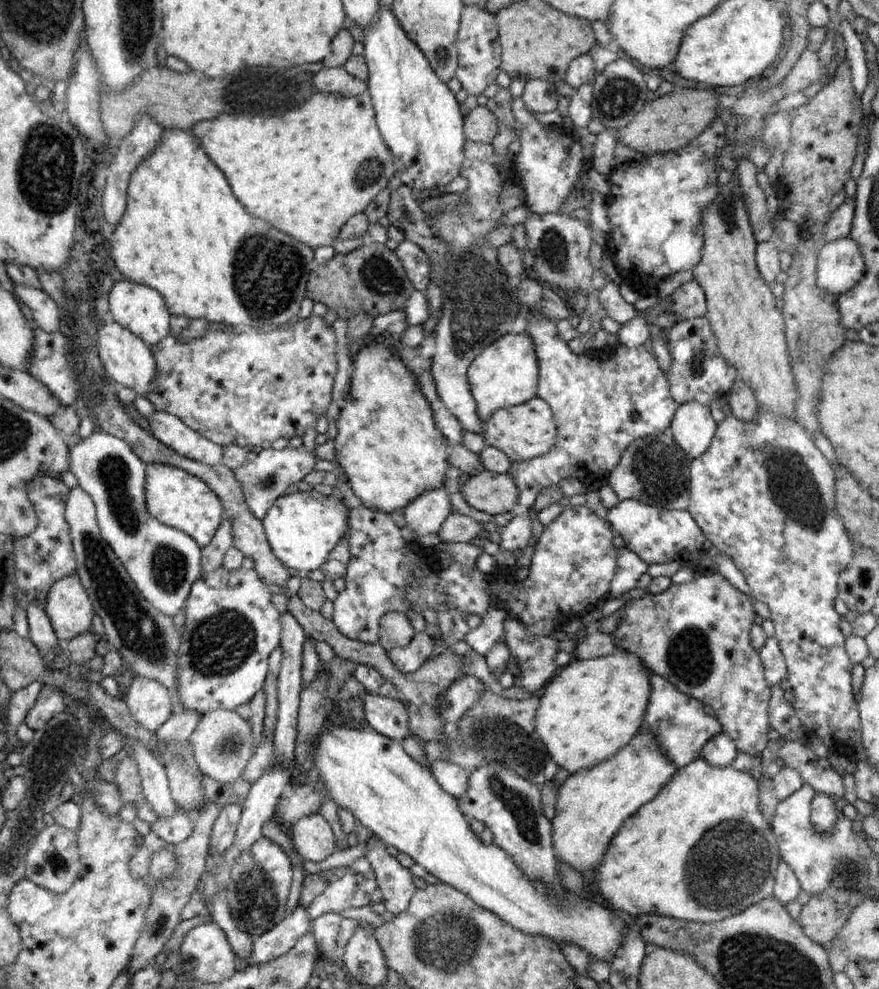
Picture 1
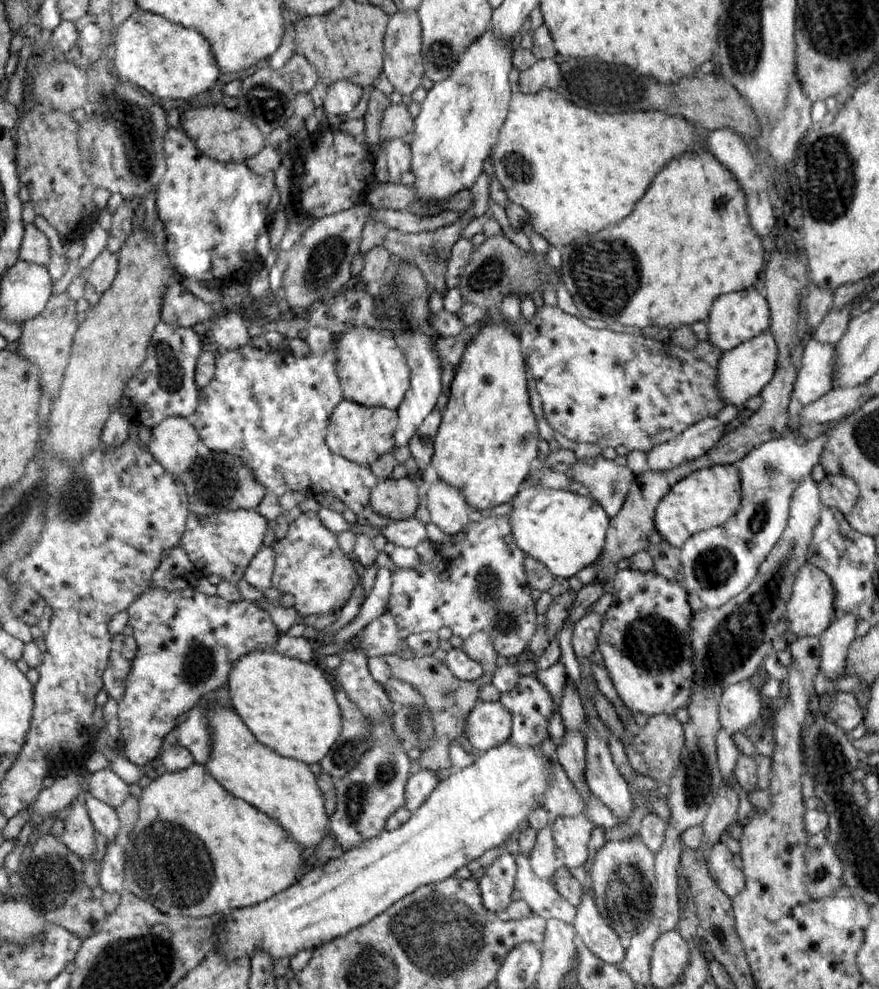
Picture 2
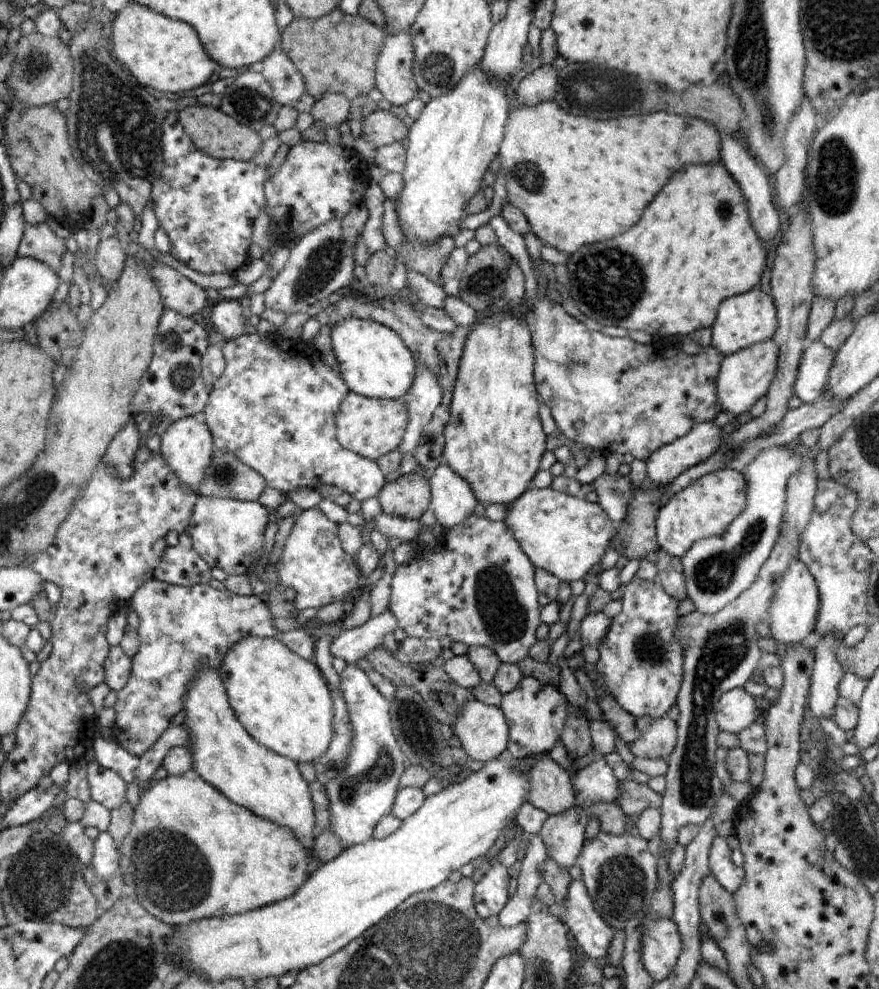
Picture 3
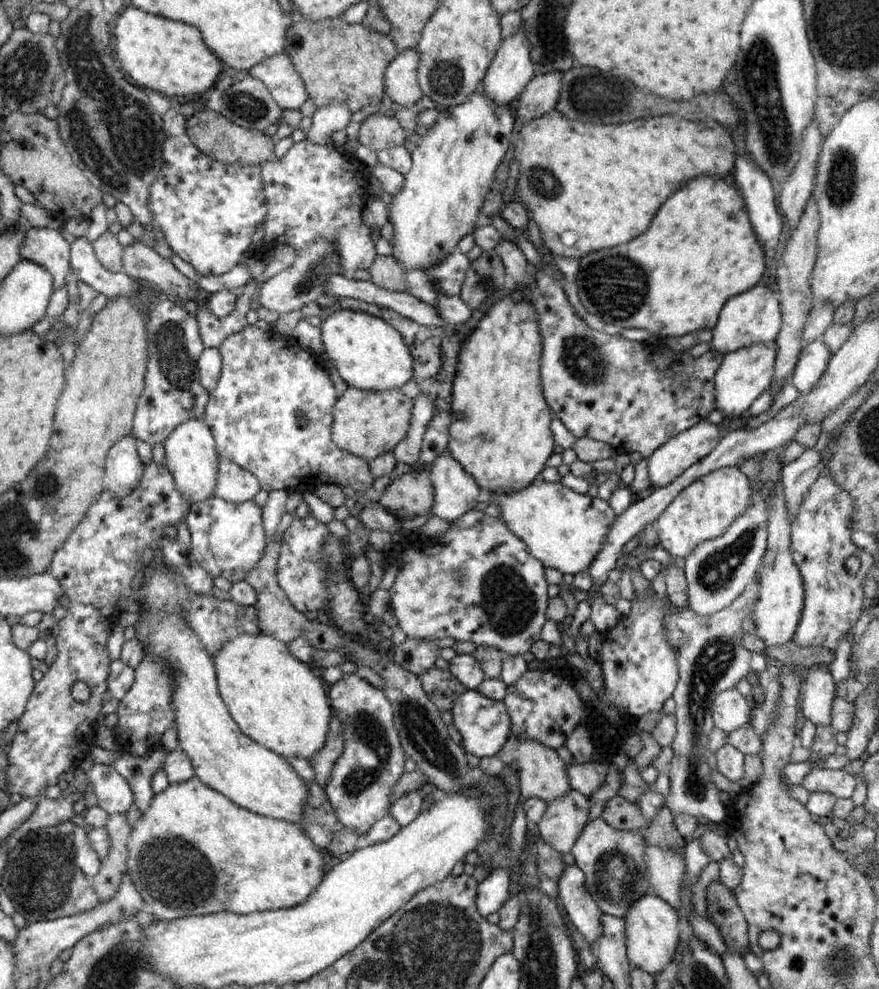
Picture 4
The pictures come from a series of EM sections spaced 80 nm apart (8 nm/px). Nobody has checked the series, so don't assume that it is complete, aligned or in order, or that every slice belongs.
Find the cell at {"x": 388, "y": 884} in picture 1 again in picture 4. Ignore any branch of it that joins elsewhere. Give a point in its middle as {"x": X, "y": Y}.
{"x": 493, "y": 891}

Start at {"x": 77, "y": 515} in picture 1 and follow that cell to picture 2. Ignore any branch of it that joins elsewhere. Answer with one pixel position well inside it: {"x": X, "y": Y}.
{"x": 729, "y": 643}

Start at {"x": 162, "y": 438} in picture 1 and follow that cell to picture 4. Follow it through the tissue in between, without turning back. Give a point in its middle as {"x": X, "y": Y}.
{"x": 666, "y": 465}

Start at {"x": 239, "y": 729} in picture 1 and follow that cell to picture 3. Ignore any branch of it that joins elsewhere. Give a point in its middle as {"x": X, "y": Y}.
{"x": 658, "y": 742}

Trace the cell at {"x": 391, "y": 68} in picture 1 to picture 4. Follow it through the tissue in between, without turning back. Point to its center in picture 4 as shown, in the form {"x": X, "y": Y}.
{"x": 454, "y": 166}

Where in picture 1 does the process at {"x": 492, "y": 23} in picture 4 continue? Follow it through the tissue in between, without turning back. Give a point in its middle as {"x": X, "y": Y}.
{"x": 426, "y": 8}

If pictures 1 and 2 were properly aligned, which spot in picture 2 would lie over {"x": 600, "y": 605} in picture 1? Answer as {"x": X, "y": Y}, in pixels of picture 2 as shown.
{"x": 283, "y": 612}

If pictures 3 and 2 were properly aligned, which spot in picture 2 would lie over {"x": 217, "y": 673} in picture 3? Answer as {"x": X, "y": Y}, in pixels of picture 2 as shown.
{"x": 218, "y": 678}

